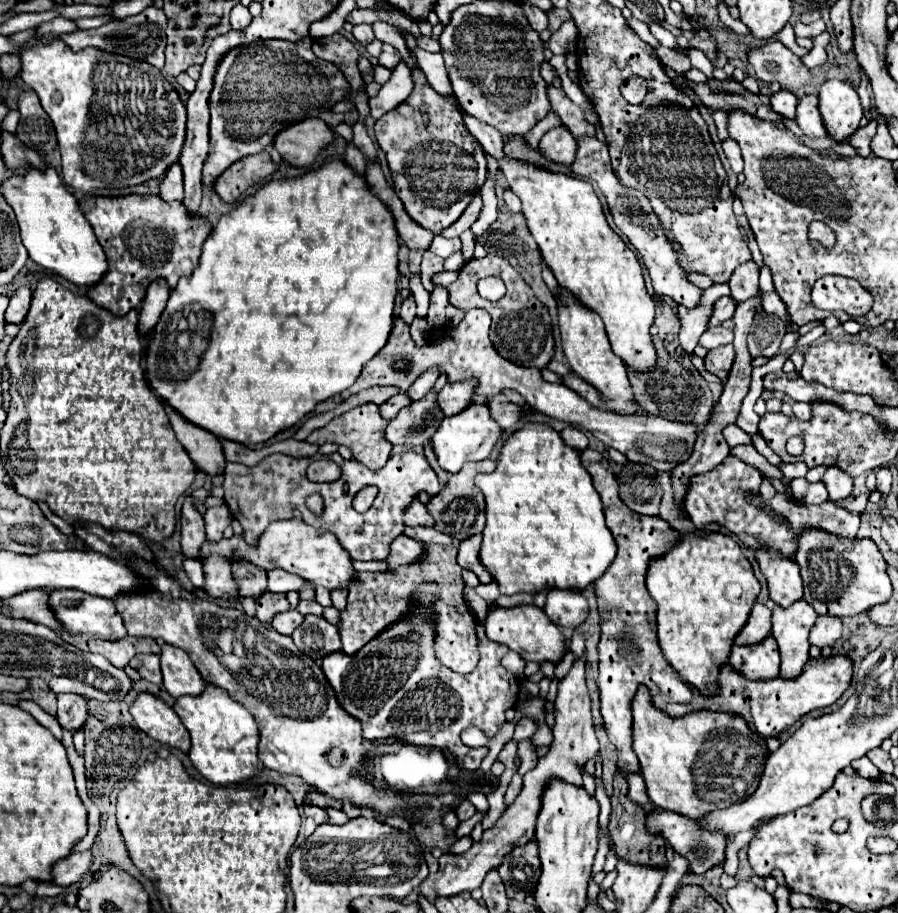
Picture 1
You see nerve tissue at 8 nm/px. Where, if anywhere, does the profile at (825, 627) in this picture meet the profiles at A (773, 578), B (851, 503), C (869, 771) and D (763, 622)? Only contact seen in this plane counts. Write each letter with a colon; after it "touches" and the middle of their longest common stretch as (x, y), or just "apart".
A: apart
B: apart
C: apart
D: apart

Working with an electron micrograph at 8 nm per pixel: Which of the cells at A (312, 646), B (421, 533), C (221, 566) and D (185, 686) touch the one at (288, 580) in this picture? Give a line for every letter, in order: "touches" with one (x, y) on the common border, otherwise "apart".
A: apart
B: apart
C: apart
D: apart

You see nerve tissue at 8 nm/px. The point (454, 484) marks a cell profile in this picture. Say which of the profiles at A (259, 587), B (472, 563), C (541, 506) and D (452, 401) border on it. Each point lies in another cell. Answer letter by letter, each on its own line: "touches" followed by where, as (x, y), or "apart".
A: apart
B: touches (470, 537)
C: touches (485, 506)
D: apart

